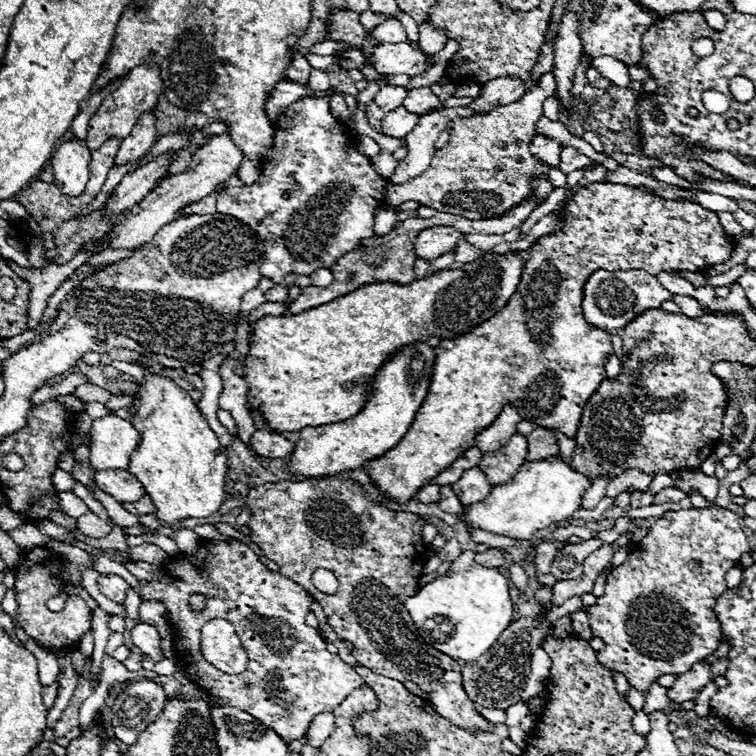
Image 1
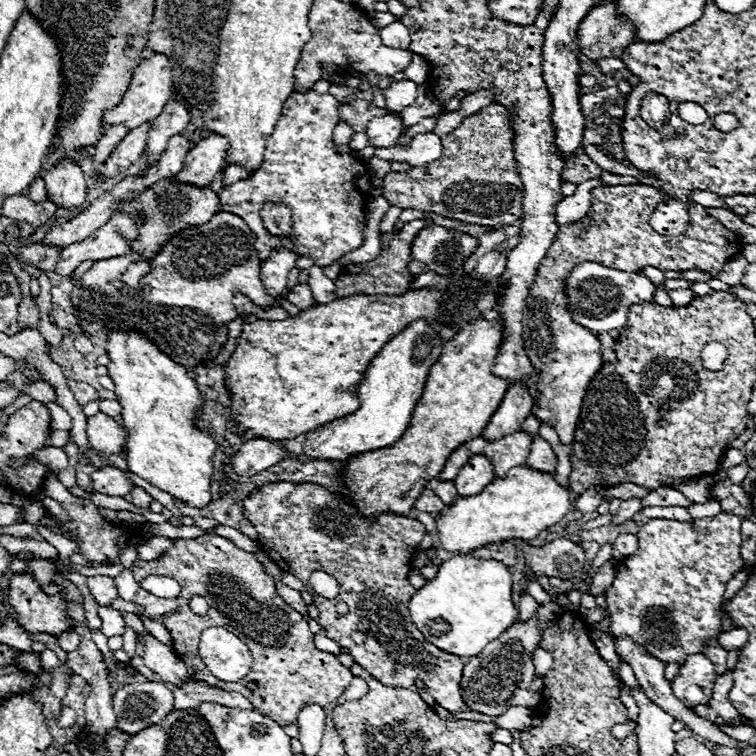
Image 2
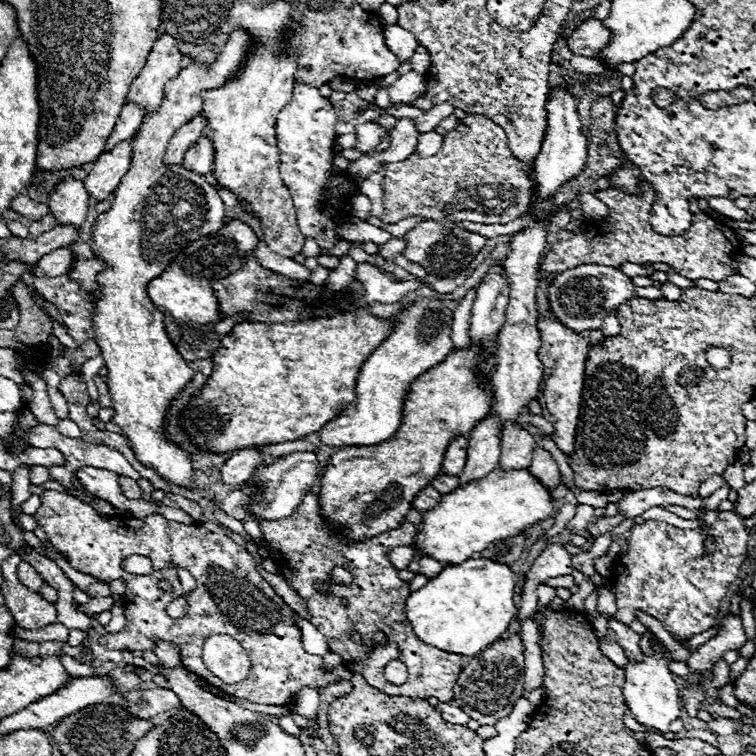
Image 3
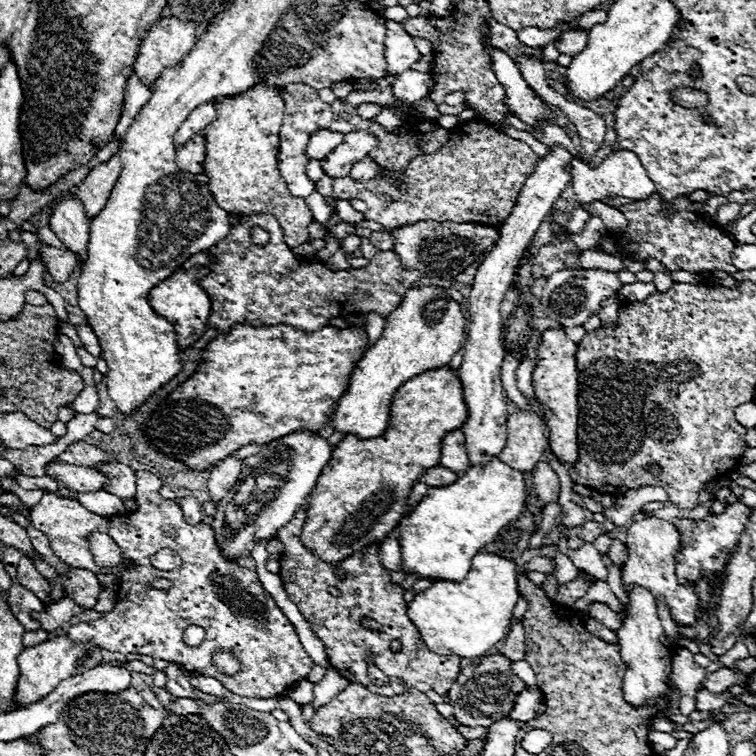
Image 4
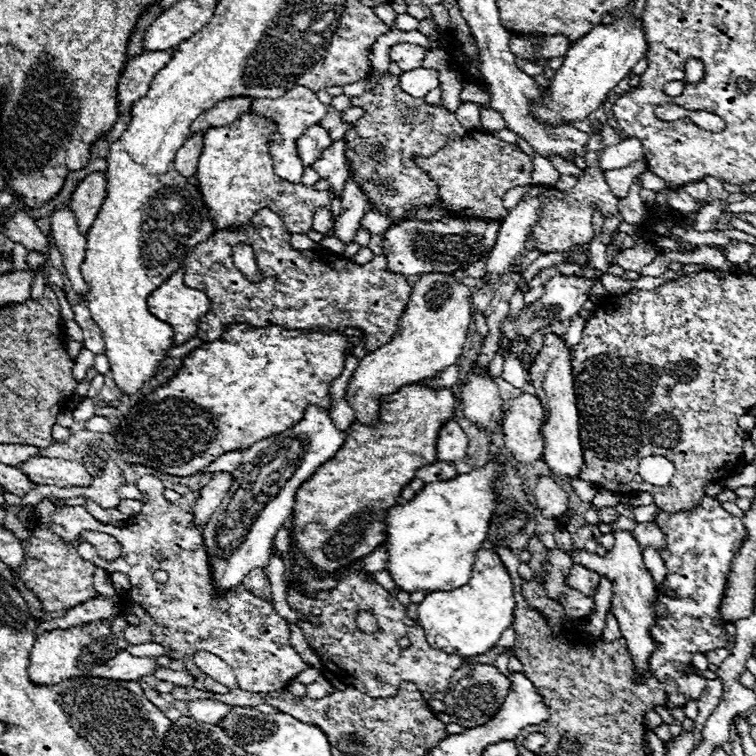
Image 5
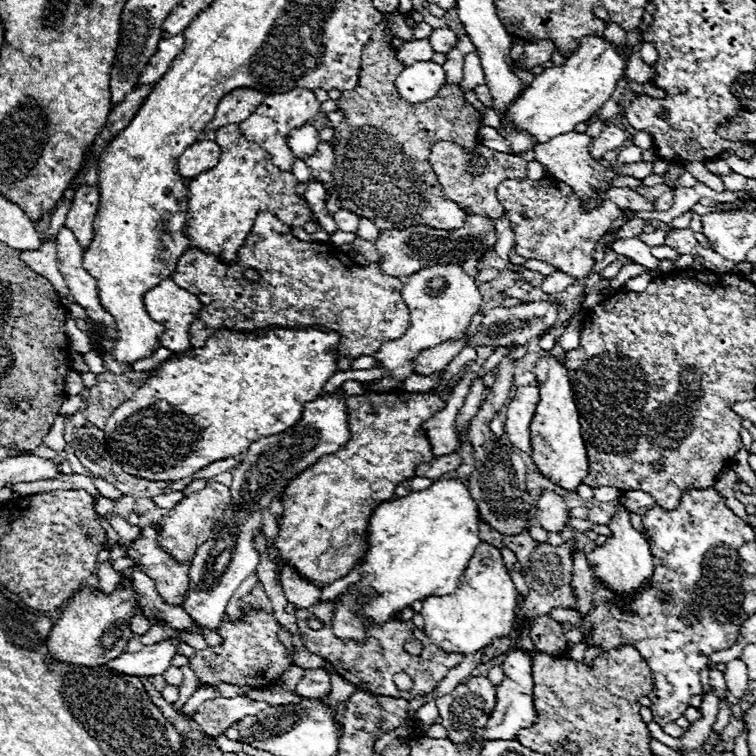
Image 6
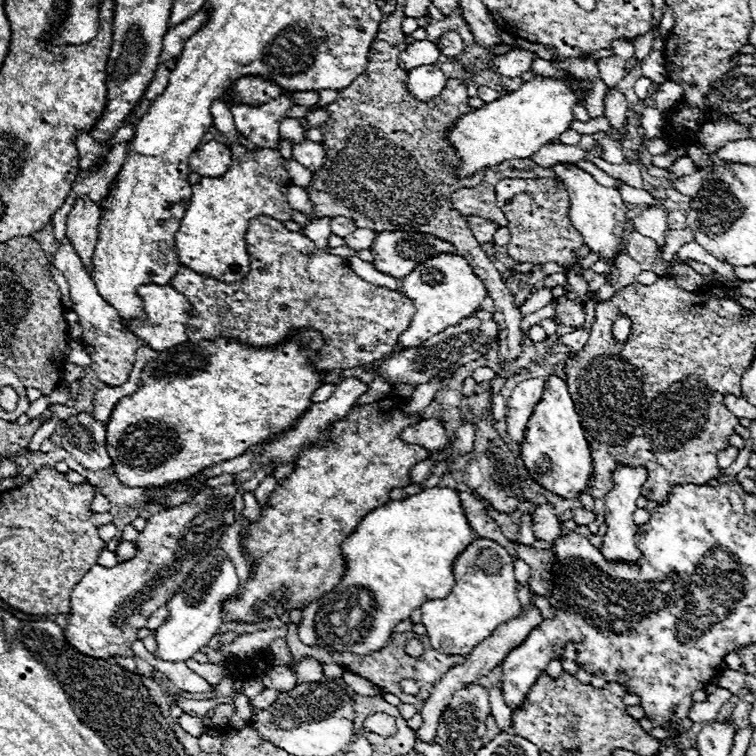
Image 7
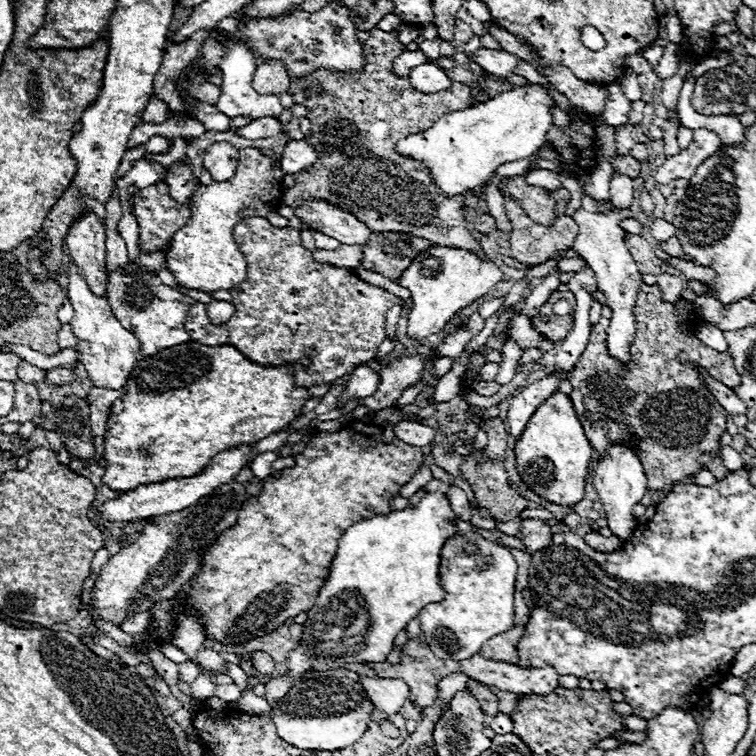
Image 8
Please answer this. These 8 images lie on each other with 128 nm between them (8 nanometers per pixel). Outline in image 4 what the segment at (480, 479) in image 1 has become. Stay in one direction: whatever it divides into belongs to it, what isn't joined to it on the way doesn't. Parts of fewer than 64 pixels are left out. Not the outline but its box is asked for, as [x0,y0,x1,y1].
[458,146,576,466]

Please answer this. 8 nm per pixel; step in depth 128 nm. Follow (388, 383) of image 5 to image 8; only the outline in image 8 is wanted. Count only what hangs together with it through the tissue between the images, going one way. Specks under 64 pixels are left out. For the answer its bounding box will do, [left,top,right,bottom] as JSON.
[398,246,504,340]

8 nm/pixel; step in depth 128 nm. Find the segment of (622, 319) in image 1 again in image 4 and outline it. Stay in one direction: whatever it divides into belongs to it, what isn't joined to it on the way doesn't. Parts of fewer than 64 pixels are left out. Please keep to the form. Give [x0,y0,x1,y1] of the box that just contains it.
[542,270,622,328]

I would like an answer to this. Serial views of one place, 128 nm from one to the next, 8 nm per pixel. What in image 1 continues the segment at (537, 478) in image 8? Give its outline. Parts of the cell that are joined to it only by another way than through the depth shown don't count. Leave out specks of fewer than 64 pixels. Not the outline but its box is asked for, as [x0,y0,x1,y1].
[364,184,732,502]

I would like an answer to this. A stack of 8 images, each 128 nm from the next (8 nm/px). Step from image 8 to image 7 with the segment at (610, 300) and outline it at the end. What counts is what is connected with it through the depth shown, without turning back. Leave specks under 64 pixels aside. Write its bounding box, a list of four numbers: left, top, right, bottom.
[552,162,630,342]

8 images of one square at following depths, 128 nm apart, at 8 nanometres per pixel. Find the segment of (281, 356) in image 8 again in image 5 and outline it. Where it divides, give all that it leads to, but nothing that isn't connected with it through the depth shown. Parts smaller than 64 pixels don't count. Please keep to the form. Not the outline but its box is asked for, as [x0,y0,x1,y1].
[182,210,412,352]

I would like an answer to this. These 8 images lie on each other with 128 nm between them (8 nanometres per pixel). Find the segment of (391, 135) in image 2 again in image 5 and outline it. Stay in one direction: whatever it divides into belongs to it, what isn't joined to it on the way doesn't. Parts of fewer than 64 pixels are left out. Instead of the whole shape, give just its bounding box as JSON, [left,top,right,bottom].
[312,140,350,192]

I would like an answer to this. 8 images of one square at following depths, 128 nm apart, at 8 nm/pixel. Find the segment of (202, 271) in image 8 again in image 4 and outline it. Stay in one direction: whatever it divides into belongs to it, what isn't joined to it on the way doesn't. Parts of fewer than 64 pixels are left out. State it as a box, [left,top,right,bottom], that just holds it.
[204,84,538,248]

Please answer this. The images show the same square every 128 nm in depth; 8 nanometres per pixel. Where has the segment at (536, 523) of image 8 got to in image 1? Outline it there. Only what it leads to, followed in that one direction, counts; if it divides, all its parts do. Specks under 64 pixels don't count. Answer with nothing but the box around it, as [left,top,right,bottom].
[526,426,558,462]

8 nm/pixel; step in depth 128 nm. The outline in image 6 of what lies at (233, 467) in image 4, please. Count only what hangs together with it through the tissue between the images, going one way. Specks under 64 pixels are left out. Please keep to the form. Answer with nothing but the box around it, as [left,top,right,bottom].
[160,482,230,562]

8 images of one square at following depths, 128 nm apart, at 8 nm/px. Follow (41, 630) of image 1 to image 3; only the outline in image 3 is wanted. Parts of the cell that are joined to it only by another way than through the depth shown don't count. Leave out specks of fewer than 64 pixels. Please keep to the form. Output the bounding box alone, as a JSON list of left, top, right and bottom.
[2,556,56,630]

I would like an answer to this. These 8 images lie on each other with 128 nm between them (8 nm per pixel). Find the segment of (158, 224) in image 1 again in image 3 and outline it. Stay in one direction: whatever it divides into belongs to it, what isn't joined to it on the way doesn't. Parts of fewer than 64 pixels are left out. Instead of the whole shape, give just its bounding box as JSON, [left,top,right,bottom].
[34,138,214,276]

